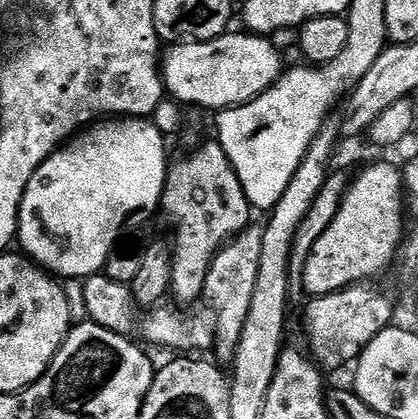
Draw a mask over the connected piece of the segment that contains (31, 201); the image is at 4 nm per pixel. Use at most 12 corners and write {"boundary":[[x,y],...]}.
{"boundary":[[148,118],[46,157],[18,244],[60,278],[103,273],[158,212],[170,163]]}

